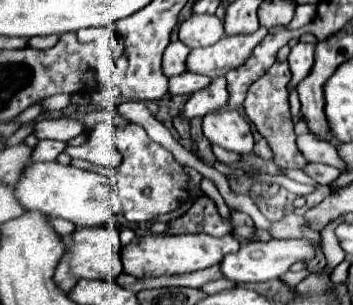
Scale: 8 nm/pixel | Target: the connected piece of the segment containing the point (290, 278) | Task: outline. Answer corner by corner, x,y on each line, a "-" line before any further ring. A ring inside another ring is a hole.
306,269
298,272
288,271
280,277
280,280
290,288
295,287
299,282
301,282
308,275

